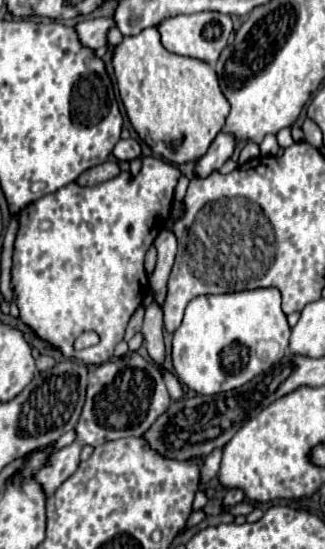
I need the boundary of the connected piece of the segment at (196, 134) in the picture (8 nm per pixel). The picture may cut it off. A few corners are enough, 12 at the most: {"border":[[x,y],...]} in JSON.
{"border":[[154,27],[112,63],[138,137],[204,157],[230,113],[216,71]]}

